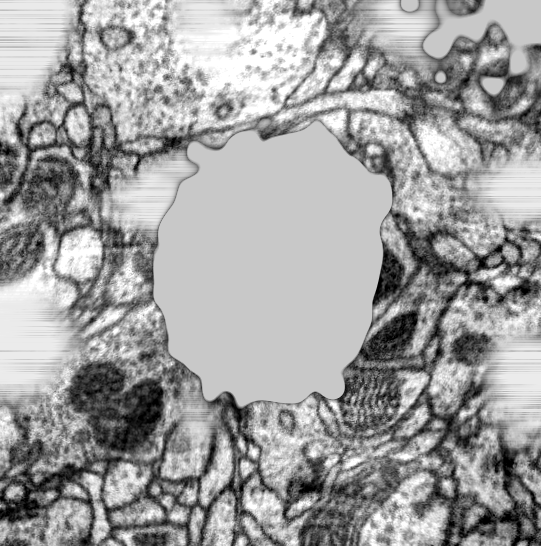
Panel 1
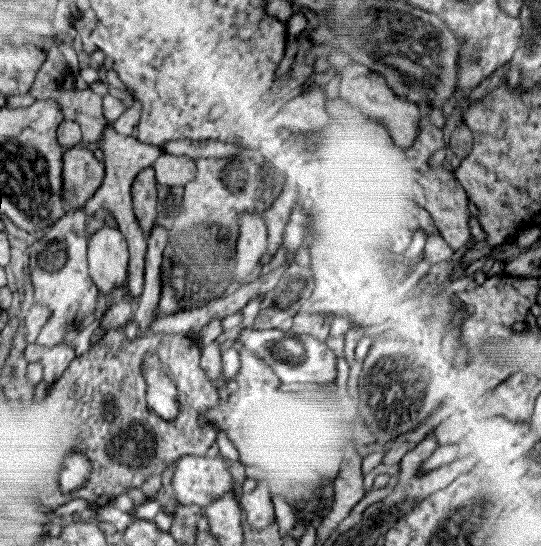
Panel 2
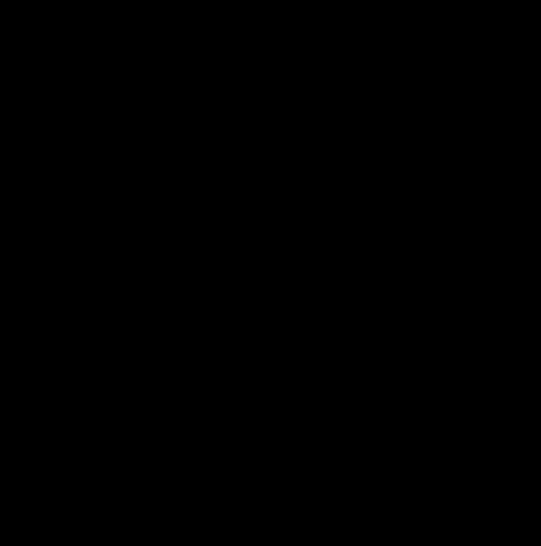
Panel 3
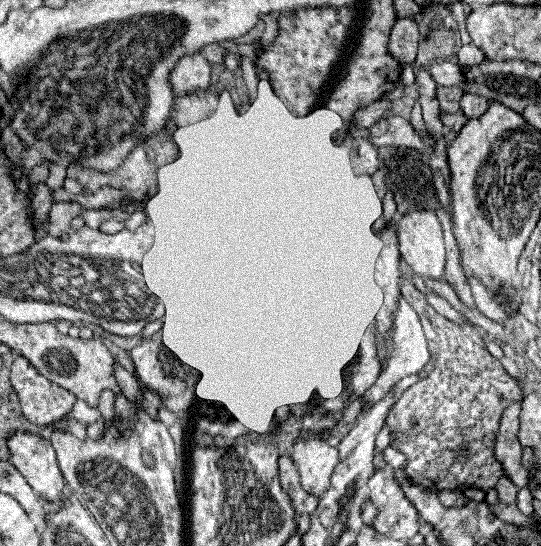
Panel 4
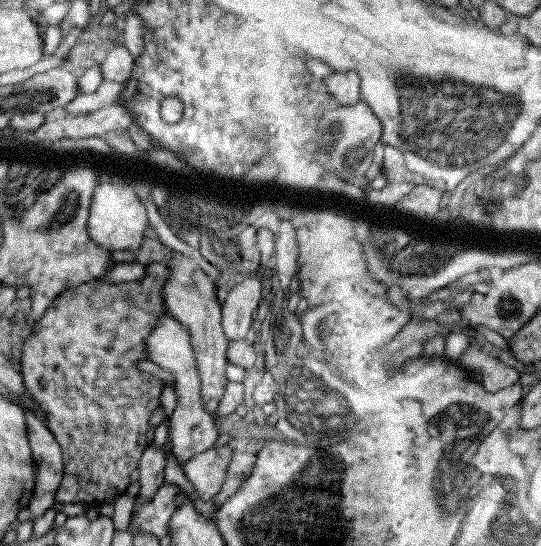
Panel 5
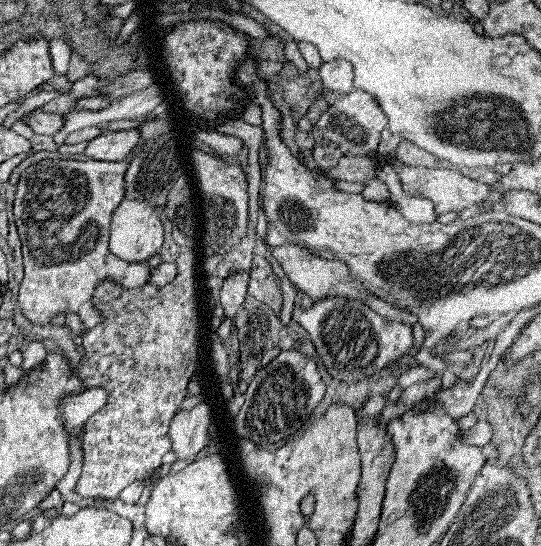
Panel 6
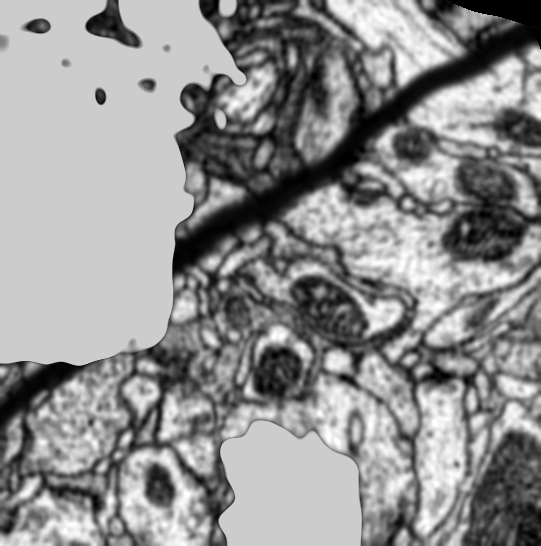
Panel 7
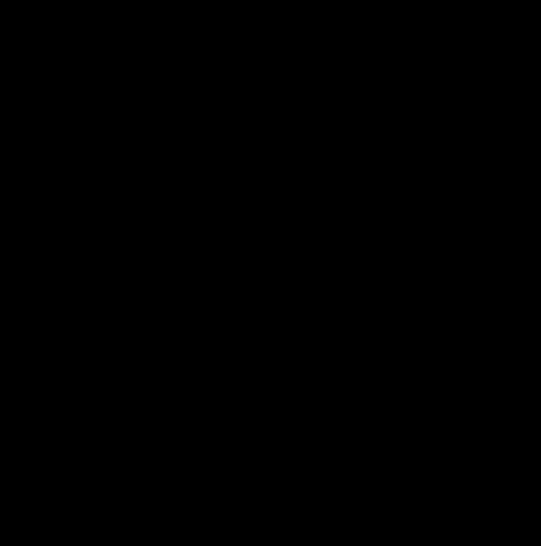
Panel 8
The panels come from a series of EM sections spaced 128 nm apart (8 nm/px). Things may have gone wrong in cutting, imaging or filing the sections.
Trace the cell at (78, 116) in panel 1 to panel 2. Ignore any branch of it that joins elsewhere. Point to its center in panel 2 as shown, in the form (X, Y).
(124, 158)

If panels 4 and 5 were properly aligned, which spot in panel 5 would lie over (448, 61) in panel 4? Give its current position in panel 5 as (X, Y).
(66, 79)

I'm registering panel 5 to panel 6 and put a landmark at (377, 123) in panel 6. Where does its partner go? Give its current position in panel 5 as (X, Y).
(381, 132)

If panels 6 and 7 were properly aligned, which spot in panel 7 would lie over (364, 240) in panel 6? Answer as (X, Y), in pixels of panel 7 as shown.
(349, 231)

